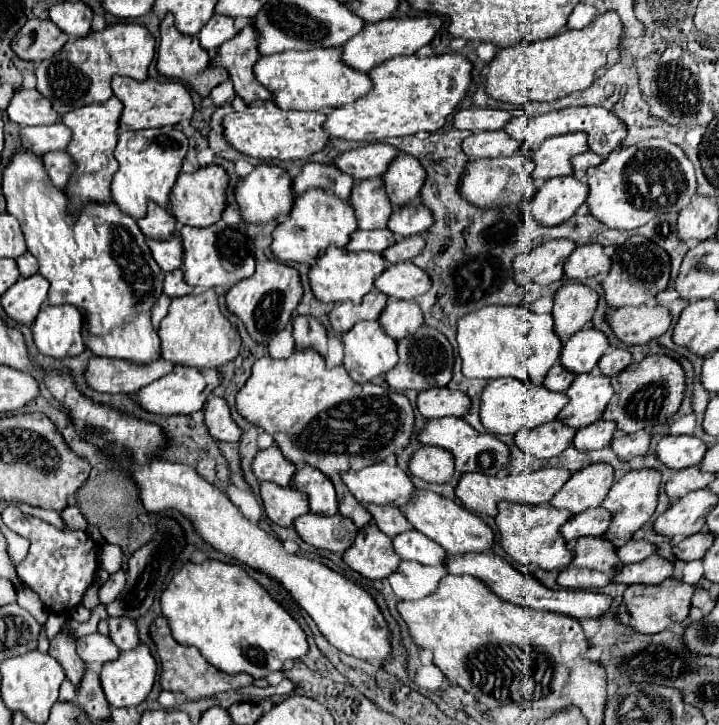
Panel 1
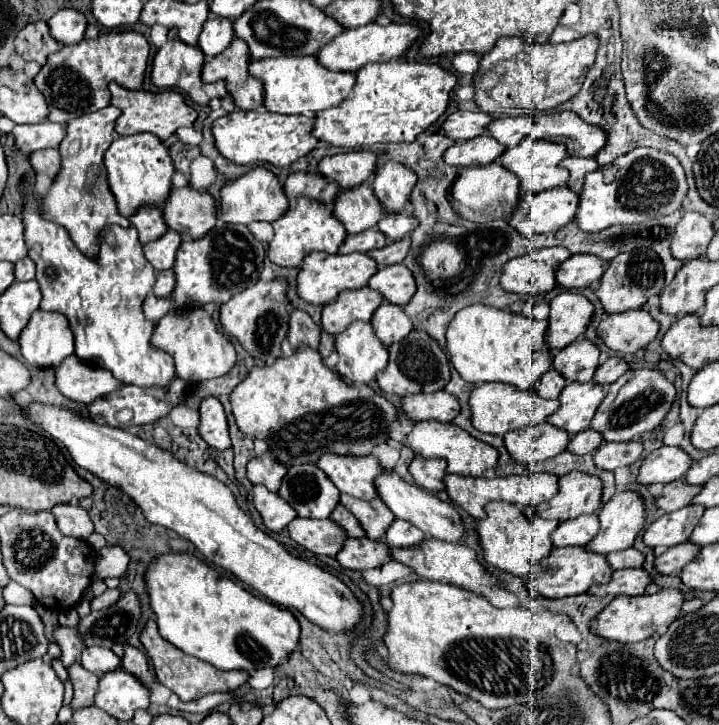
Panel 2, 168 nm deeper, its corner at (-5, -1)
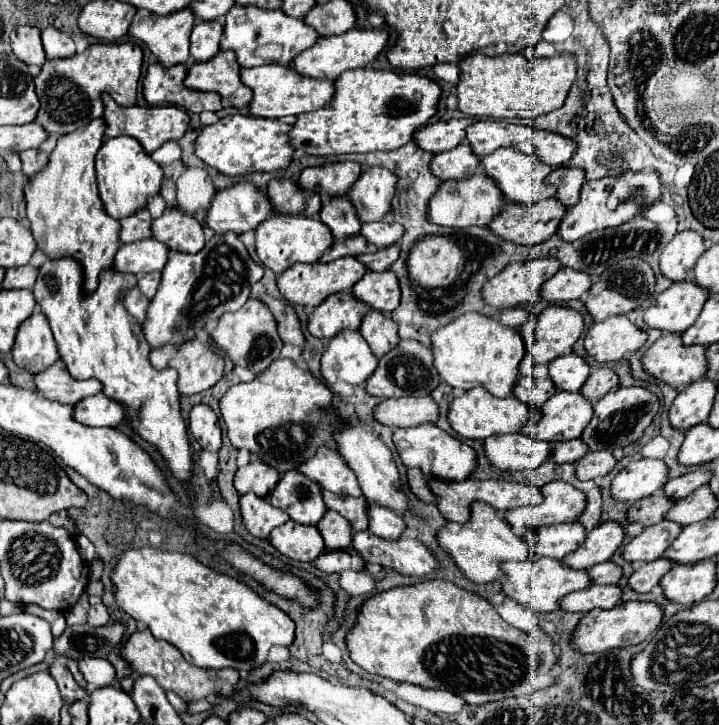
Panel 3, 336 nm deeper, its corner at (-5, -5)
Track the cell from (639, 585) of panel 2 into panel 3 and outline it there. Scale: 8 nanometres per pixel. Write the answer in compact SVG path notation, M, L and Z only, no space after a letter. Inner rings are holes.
M611 584L611 586L591 586L581 592L571 592L569 596L565 596L565 600L561 600L559 608L565 612L583 612L585 614L595 608L609 610L617 604L621 604L621 590L619 590L619 586Z

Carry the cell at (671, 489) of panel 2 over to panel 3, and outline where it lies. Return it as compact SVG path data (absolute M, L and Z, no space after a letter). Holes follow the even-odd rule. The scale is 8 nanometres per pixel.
M655 492L653 496L637 500L635 504L631 504L629 510L627 510L627 520L629 522L639 522L643 526L653 526L653 524L663 520L665 512L671 506L673 506L673 502L669 498L665 498L665 494Z

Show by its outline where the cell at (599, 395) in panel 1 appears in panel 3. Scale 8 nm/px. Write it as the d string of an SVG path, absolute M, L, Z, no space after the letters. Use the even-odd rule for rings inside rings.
M559 390L539 408L539 412L539 422L535 426L523 424L521 432L533 440L555 444L579 438L593 416L593 406L579 392Z

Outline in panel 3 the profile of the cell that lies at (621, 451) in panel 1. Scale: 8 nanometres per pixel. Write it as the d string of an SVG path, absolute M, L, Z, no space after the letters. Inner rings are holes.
M609 450L601 452L587 452L581 460L575 464L575 476L579 480L595 480L599 476L609 474L617 464L617 458Z

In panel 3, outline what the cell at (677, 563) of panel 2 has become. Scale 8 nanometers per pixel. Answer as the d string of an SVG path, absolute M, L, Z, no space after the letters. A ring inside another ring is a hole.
M655 560L655 562L645 562L645 564L639 564L639 568L633 570L633 574L629 576L627 580L627 586L631 590L635 590L637 594L645 594L645 592L651 592L653 586L659 584L661 576L673 568L673 564L669 564L669 560Z

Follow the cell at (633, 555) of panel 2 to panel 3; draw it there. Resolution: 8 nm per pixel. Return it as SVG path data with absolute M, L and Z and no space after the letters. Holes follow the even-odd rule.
M613 562L595 564L587 572L589 572L589 578L591 578L591 584L601 584L601 586L603 584L617 584L619 578L621 578L621 568Z

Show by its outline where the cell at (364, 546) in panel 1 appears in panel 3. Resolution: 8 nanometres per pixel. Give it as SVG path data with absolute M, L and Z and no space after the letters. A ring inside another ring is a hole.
M325 550L321 556L317 556L313 564L315 568L327 574L333 574L333 572L339 574L343 570L363 570L365 568L365 562L353 550Z

